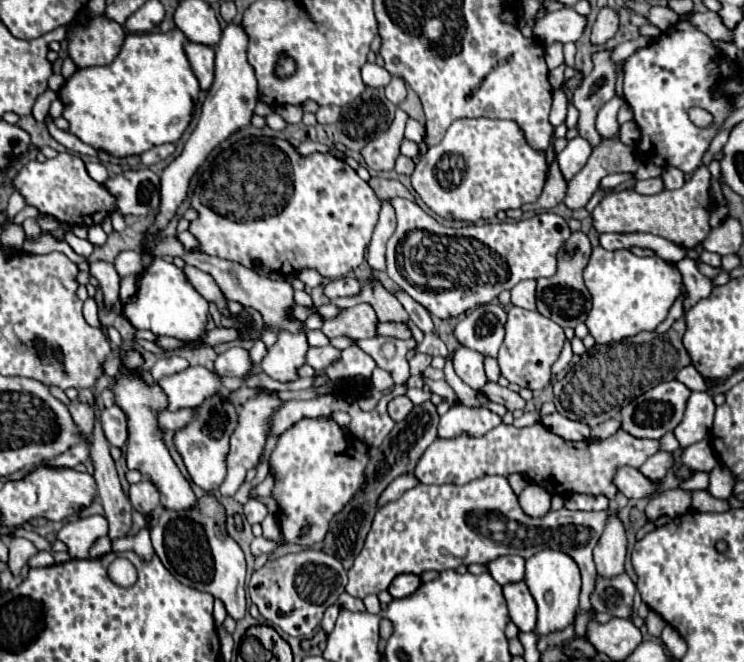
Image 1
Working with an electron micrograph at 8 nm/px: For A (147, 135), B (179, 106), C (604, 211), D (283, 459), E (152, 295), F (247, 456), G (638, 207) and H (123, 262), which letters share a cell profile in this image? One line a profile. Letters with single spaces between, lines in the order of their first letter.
A B
C G
D
E
F
H

